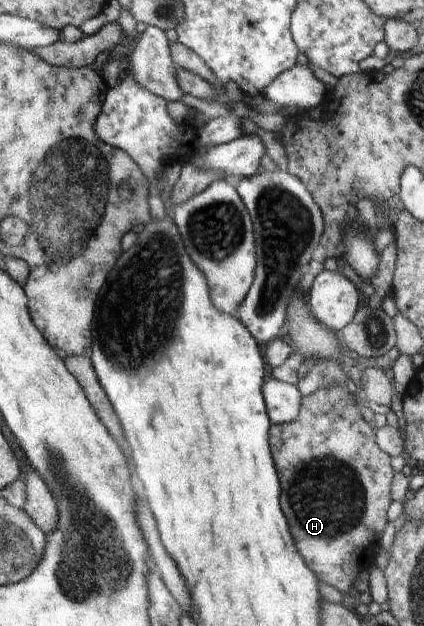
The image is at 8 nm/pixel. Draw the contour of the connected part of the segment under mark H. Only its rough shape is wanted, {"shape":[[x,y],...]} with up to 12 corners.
{"shape":[[347,384],[269,427],[307,567],[373,565],[394,474]]}

